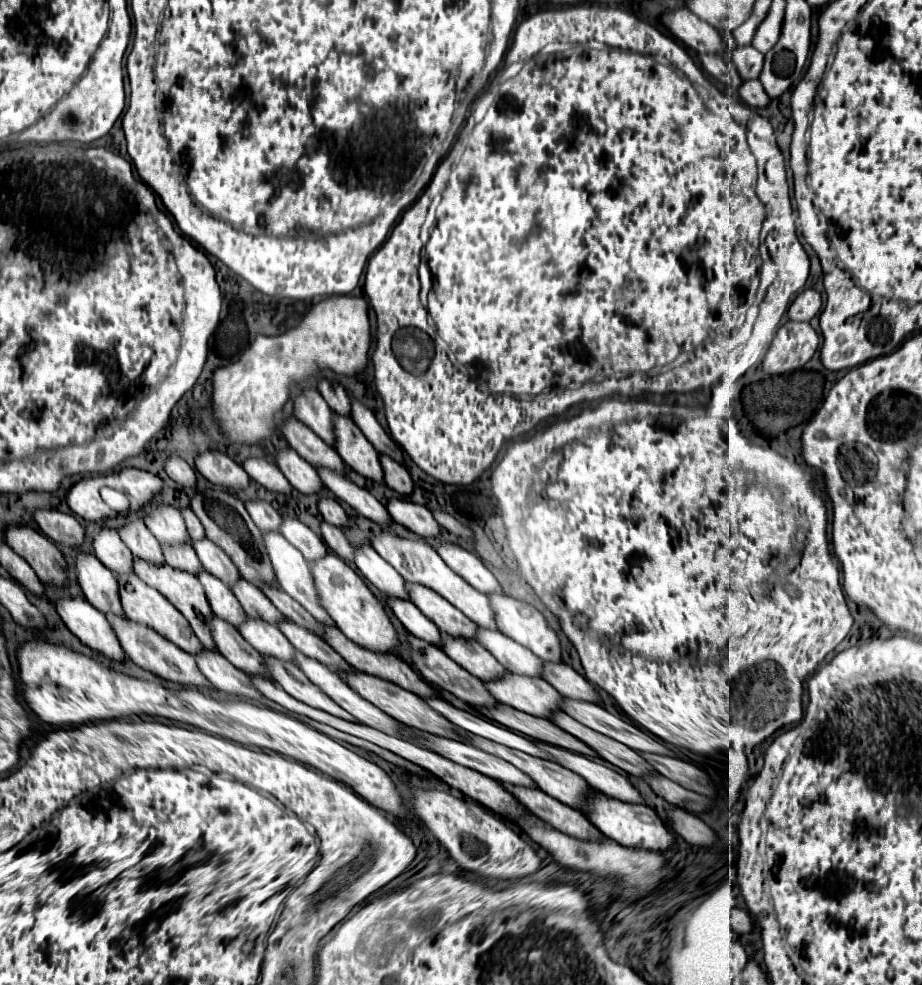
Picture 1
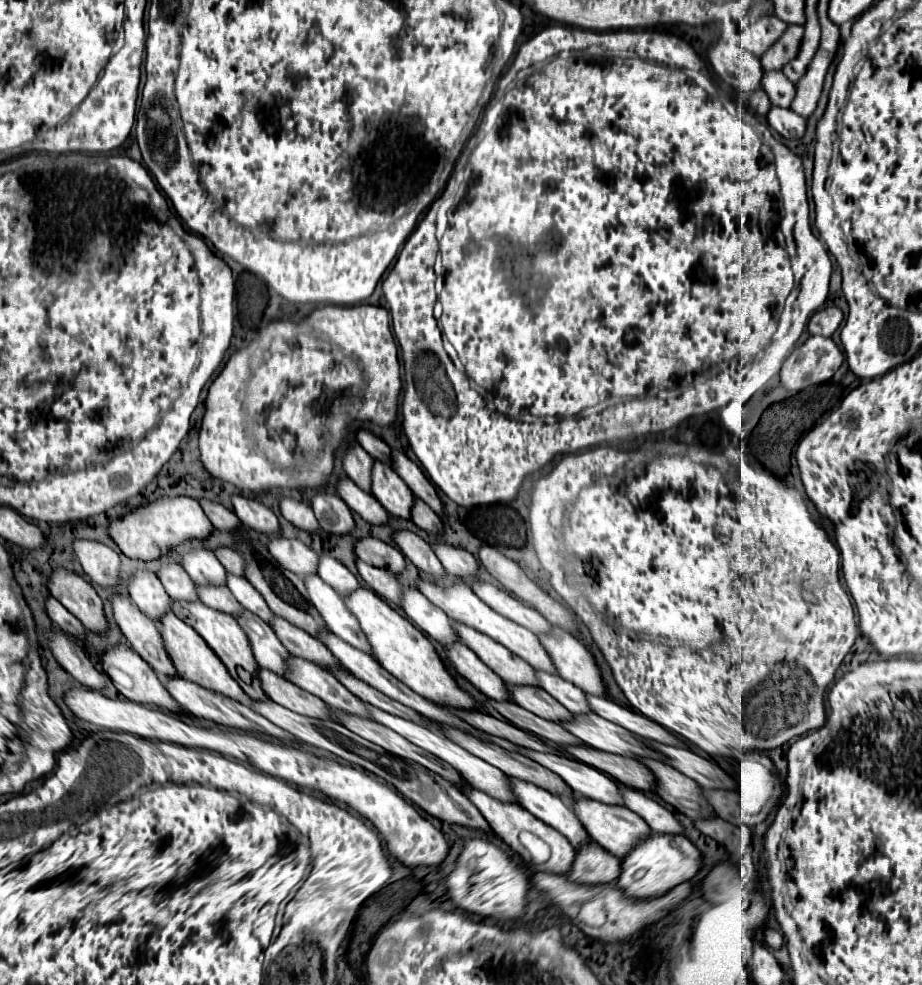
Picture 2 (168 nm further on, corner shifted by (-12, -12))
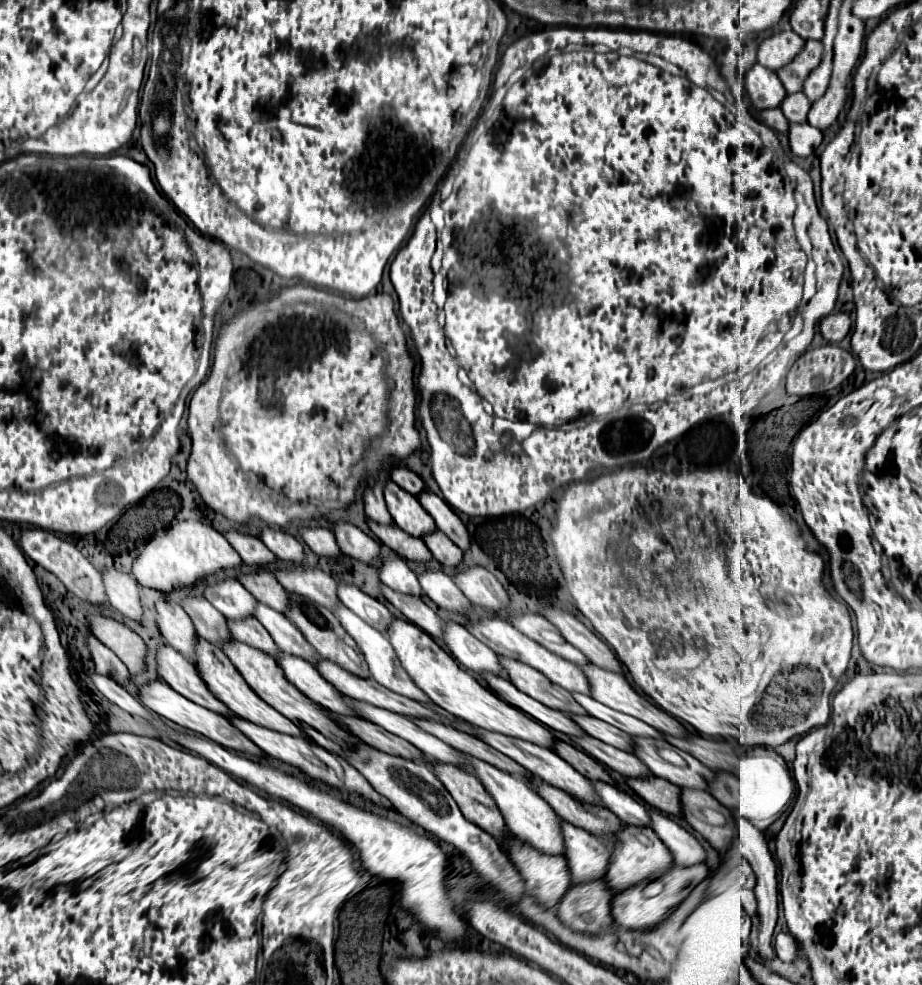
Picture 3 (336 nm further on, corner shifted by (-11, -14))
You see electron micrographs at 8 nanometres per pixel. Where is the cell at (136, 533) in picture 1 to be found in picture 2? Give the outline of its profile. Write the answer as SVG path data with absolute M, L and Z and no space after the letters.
M167 560L167 564L163 564L157 570L157 578L161 580L161 584L165 586L165 590L171 598L175 598L175 600L199 600L195 596L195 584L187 576L187 572L181 568L181 564Z

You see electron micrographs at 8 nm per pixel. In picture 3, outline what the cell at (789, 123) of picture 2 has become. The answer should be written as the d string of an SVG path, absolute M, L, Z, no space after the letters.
M792 124L790 126L790 148L796 156L810 156L820 144L824 134L818 128L812 128L810 124Z

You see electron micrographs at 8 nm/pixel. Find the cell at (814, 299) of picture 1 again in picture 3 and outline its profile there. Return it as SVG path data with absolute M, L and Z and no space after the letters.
M840 312L840 314L830 314L820 322L820 332L824 336L824 340L828 342L840 342L846 338L846 334L850 332L852 320L848 314Z

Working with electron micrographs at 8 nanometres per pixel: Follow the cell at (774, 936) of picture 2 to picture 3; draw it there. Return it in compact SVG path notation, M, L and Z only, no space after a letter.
M780 932L780 934L776 936L774 948L776 948L776 954L778 954L778 958L780 958L782 962L794 962L796 956L798 956L798 942L792 938L792 934Z

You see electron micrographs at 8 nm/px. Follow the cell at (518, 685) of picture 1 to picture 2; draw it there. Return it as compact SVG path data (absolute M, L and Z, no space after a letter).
M573 714L571 720L557 722L561 728L583 740L585 744L623 756L645 756L645 750L629 744L623 736L625 730L595 714Z

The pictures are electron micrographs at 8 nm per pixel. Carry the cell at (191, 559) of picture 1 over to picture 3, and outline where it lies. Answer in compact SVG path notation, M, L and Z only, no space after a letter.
M248 618L244 622L228 622L228 626L238 642L250 644L250 646L266 652L268 656L278 658L280 648L276 646L276 642L270 638L270 634L264 630L264 626L256 618Z

